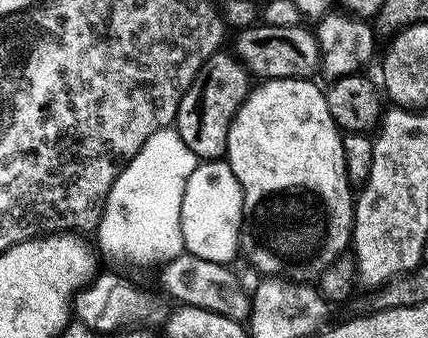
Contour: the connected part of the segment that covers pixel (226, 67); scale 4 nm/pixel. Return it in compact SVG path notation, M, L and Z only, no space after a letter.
M229 51L213 52L208 62L204 62L192 86L188 86L174 119L176 131L180 138L184 138L184 146L188 146L188 150L192 150L192 154L196 154L199 161L221 160L225 157L232 118L236 118L236 110L240 110L251 87L251 73L247 72L241 60Z

